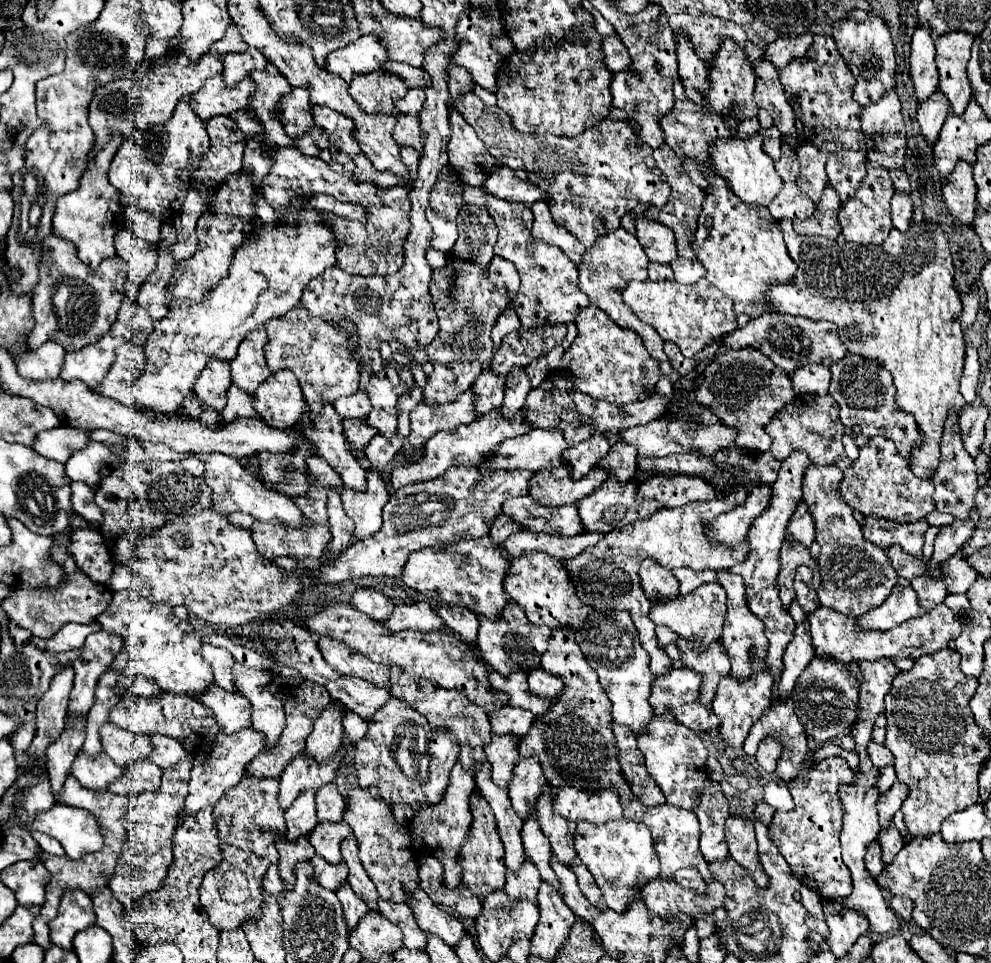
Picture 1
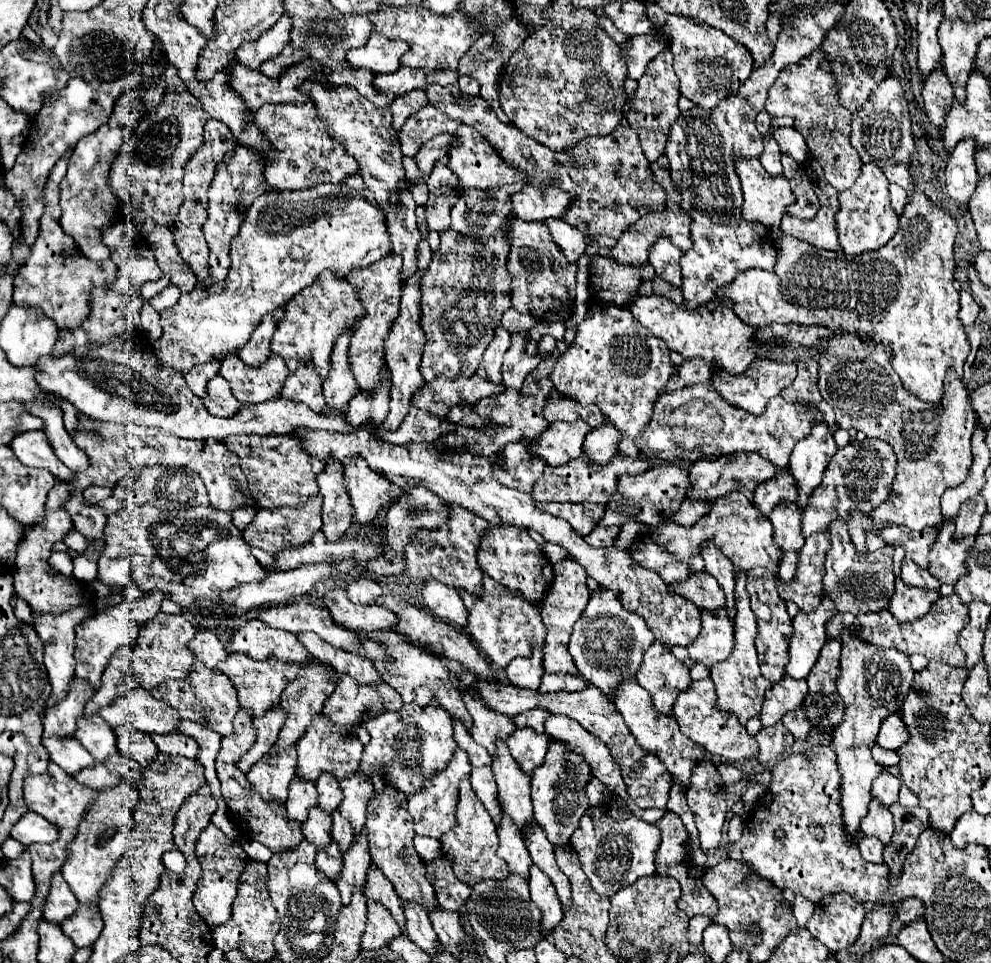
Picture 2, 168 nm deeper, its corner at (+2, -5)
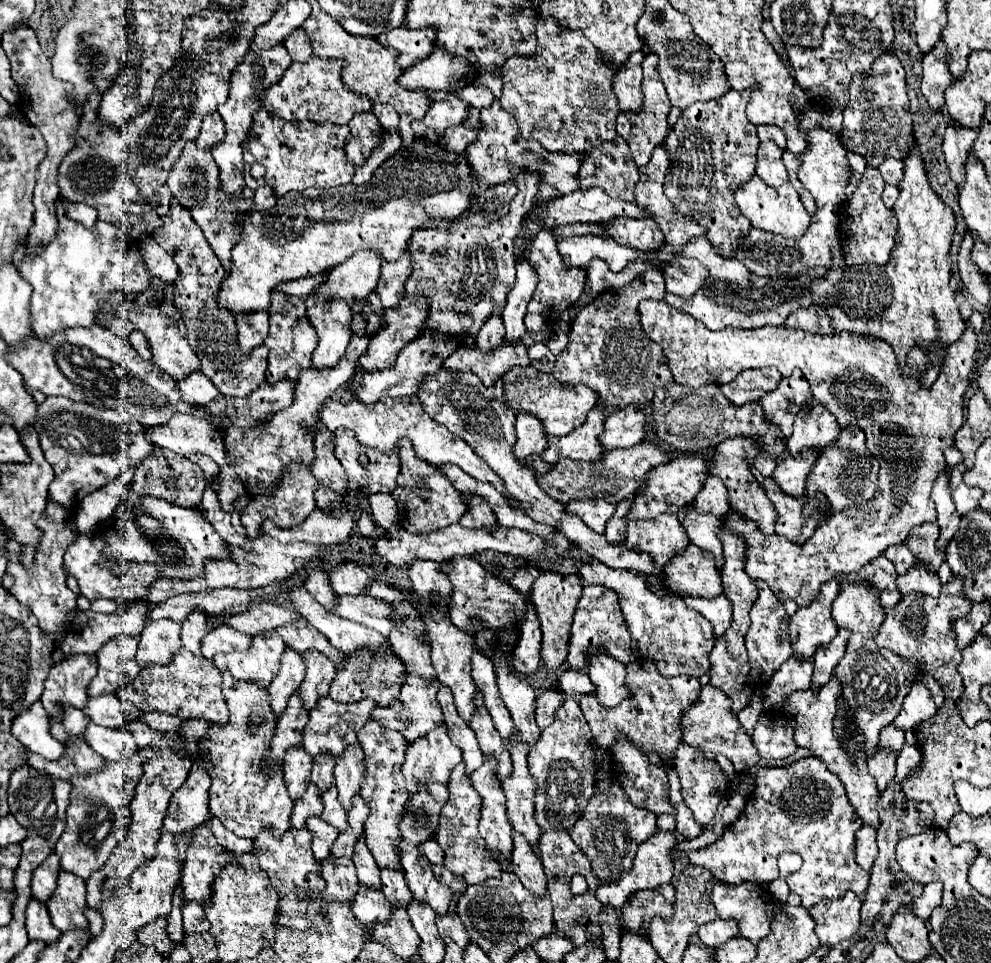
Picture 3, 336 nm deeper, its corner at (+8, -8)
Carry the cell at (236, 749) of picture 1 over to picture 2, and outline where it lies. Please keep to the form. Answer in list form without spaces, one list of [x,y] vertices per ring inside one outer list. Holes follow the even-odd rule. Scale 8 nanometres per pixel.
[[[276,705],[270,709],[270,713],[264,713],[262,717],[254,717],[254,727],[258,731],[254,747],[238,761],[238,767],[246,773],[258,759],[262,759],[268,751],[270,745],[274,745],[278,737],[278,729],[282,729],[282,721],[286,721],[286,713],[282,713],[282,707]]]

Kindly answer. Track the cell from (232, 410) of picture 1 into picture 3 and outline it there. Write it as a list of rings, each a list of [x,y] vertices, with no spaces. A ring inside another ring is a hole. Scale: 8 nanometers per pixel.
[[[200,372],[188,376],[184,382],[178,382],[178,390],[182,394],[182,400],[188,404],[210,404],[212,400],[216,400],[218,396],[222,396],[218,392],[218,388]]]

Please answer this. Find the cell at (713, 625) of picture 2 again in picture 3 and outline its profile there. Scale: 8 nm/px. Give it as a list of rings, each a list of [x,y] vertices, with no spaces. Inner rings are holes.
[[[686,596],[684,602],[692,610],[700,612],[712,624],[716,638],[724,636],[724,630],[730,626],[730,620],[732,620],[732,604],[728,604],[724,596],[716,596],[712,600],[700,600],[694,596]]]

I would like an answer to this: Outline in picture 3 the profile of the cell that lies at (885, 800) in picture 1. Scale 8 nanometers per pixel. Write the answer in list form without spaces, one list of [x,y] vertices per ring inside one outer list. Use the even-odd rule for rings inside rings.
[[[874,752],[874,756],[868,760],[868,772],[876,778],[878,790],[884,792],[888,788],[888,782],[894,780],[896,756],[890,752]]]

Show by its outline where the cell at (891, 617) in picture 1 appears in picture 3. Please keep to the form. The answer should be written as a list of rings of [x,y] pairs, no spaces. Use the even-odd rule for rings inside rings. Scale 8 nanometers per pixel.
[[[914,564],[904,576],[896,578],[896,586],[902,596],[908,596],[912,592],[926,594],[936,598],[940,592],[940,582],[936,574],[928,574],[922,564]]]

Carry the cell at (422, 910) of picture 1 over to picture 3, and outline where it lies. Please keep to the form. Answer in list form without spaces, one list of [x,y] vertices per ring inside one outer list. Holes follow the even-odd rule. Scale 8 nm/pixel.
[[[368,720],[368,724],[358,732],[358,740],[366,754],[366,780],[364,780],[364,788],[360,790],[360,796],[364,798],[366,806],[370,808],[370,816],[364,822],[366,846],[380,868],[404,870],[400,864],[400,850],[398,850],[398,844],[402,842],[398,824],[404,816],[404,808],[408,802],[404,776],[400,772],[400,768],[404,764],[406,740],[404,740],[404,736],[400,736],[400,732],[382,728],[380,724],[376,724],[372,720]]]

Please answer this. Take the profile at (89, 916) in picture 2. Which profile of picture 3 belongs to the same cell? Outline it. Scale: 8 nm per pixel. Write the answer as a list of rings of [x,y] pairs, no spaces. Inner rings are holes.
[[[60,872],[58,888],[48,902],[52,924],[60,932],[88,930],[88,918],[84,914],[86,906],[86,882],[70,872]]]

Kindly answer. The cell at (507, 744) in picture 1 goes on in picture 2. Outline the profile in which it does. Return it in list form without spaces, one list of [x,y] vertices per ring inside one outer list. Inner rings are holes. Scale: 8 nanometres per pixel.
[[[462,693],[462,701],[472,715],[472,737],[478,745],[484,745],[490,755],[496,751],[496,741],[498,739],[508,739],[508,735],[516,729],[514,727],[514,717],[504,715],[504,713],[494,713],[494,709],[486,709],[482,701],[476,697],[470,697],[470,693]]]

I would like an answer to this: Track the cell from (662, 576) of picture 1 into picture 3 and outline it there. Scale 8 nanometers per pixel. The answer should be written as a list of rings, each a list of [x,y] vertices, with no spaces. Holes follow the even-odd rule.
[[[676,514],[656,516],[652,520],[632,520],[624,546],[634,552],[646,552],[654,568],[662,570],[670,558],[684,552],[690,544],[686,530],[678,524]]]

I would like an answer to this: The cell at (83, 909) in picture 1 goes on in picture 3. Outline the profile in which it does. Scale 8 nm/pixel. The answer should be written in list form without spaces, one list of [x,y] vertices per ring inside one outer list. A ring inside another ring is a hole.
[[[52,854],[48,856],[48,860],[44,860],[44,864],[40,864],[32,876],[32,896],[34,900],[38,900],[40,904],[48,904],[48,900],[52,898],[52,894],[56,892],[56,880],[58,880],[58,856]]]

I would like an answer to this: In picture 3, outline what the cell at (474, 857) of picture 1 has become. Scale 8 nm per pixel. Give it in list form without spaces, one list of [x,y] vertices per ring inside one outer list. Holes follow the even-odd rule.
[[[462,762],[450,774],[448,792],[450,792],[450,796],[448,796],[448,802],[440,810],[440,822],[438,822],[438,830],[436,830],[436,840],[444,848],[444,866],[452,874],[464,878],[464,882],[468,886],[482,884],[488,878],[500,876],[502,874],[500,864],[490,856],[482,836],[478,834],[482,800],[480,800],[478,792],[472,788],[470,778],[464,774],[464,764]]]

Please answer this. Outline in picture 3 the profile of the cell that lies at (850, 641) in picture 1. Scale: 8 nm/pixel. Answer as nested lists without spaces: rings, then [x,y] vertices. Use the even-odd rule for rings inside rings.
[[[952,576],[952,580],[940,590],[938,598],[930,598],[930,596],[902,598],[894,608],[884,610],[886,616],[876,636],[876,644],[880,648],[888,648],[896,652],[908,662],[914,662],[920,672],[928,672],[930,676],[934,676],[942,686],[946,698],[950,700],[958,700],[964,690],[962,676],[958,672],[958,664],[962,656],[956,648],[956,634],[952,628],[952,622],[960,616],[966,616],[972,608],[972,602],[960,596],[962,584],[968,584],[968,580],[958,580],[956,576]]]

